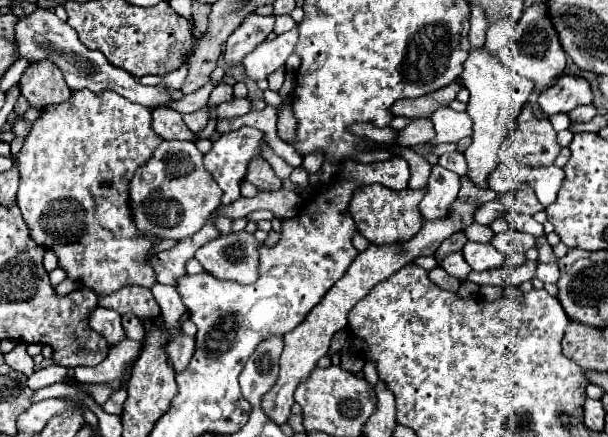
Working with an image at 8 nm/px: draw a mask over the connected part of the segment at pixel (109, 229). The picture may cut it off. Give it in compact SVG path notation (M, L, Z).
M87 89L83 91L77 91L77 93L71 93L71 99L63 105L53 105L47 113L43 113L43 117L39 117L35 123L33 123L33 129L29 133L29 137L25 139L25 145L19 153L19 173L21 173L21 179L19 179L19 191L17 191L17 203L21 207L21 213L23 213L23 219L27 221L29 229L31 229L31 237L33 241L37 241L39 245L45 245L47 249L55 251L55 255L59 257L59 267L63 267L67 271L67 277L71 279L81 279L83 281L83 287L89 287L93 289L97 295L103 295L103 293L113 293L113 291L119 291L121 287L125 285L141 285L141 287L151 287L155 285L155 273L153 269L147 265L149 261L149 249L157 243L151 235L139 235L135 223L133 223L133 217L131 217L131 209L129 209L129 199L127 199L127 185L129 185L129 179L135 175L135 171L147 161L147 157L151 157L151 153L157 149L157 145L161 143L163 139L155 137L153 129L151 129L151 111L143 105L137 105L137 103L131 103L127 101L125 97L119 97L115 91L103 91L101 95L95 95Z

